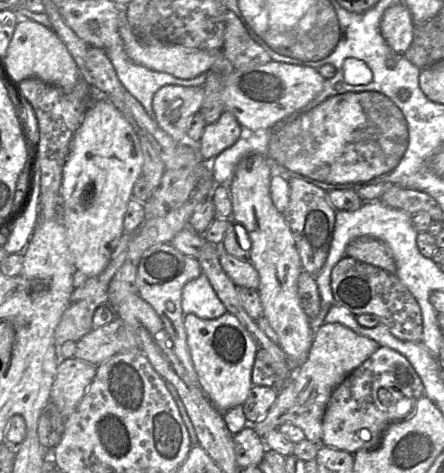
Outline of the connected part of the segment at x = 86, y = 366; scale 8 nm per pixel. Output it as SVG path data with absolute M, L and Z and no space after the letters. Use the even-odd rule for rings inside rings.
M75 356L62 359L50 391L50 400L67 419L93 381L97 366Z

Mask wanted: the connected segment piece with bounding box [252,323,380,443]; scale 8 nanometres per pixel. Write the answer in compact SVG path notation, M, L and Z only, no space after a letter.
M324 323L316 331L306 361L298 367L292 378L279 389L274 405L253 428L260 437L284 423L301 428L305 438L321 443L323 416L333 390L340 385L355 369L365 362L380 345L361 336L340 323Z

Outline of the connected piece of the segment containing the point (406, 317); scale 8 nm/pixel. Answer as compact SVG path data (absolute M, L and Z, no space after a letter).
M344 256L332 269L331 287L335 305L346 308L354 316L376 315L380 321L379 324L384 325L393 336L402 341L422 341L423 317L421 308L397 274Z

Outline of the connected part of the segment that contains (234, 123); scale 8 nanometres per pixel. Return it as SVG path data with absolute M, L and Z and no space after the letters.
M225 110L216 122L205 126L198 143L200 156L205 161L211 162L242 135L241 124L230 111Z

